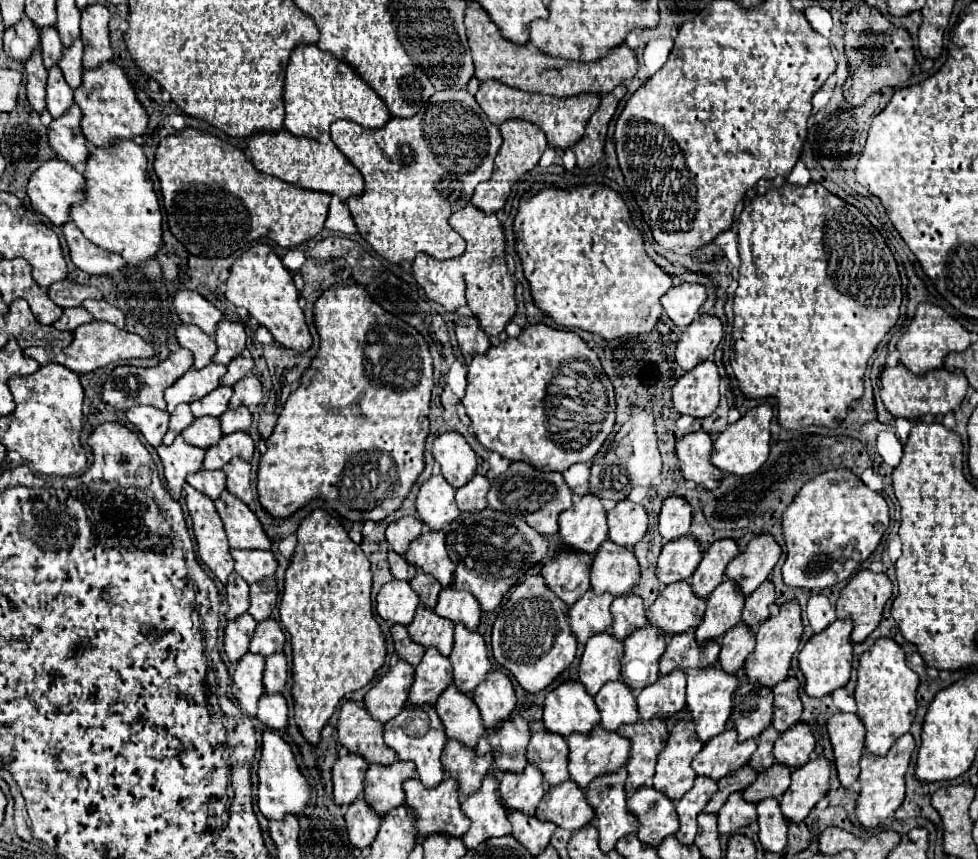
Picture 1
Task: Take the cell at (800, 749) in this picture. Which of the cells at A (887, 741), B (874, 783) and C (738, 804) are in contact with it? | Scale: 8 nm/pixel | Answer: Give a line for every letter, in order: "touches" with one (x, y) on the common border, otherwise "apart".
A: apart
B: apart
C: apart

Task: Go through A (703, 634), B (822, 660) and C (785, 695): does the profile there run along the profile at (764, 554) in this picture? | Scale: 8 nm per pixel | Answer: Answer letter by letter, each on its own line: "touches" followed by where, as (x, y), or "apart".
A: touches (737, 586)
B: apart
C: apart

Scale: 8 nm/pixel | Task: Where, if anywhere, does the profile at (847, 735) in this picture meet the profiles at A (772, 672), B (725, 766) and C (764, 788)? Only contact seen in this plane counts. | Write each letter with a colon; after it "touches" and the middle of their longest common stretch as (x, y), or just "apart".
A: apart
B: apart
C: apart

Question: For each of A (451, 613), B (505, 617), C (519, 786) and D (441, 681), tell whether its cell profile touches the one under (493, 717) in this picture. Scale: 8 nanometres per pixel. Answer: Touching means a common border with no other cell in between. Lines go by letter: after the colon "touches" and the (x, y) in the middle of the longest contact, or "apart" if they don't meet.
A: apart
B: touches (507, 672)
C: apart
D: apart

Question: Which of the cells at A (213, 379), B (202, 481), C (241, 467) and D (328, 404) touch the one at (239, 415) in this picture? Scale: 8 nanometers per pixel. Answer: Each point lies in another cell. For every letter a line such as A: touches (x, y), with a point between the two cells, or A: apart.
A: apart
B: apart
C: apart
D: apart

